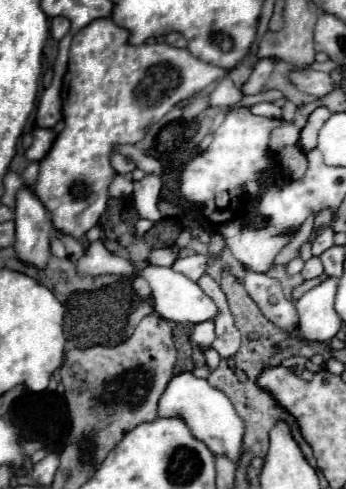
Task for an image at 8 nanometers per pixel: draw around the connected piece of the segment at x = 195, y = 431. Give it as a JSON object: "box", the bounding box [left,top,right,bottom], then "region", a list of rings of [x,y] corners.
{"box":[159,370,243,460],"region":[[[183,370],[179,374],[173,374],[169,380],[169,386],[165,388],[165,394],[159,400],[159,416],[161,418],[181,418],[191,434],[205,442],[209,450],[217,456],[229,456],[231,460],[239,460],[241,456],[241,440],[243,440],[243,420],[233,410],[233,404],[229,398],[219,392],[217,388],[209,386],[207,380],[199,380],[193,376],[193,372]]]}

